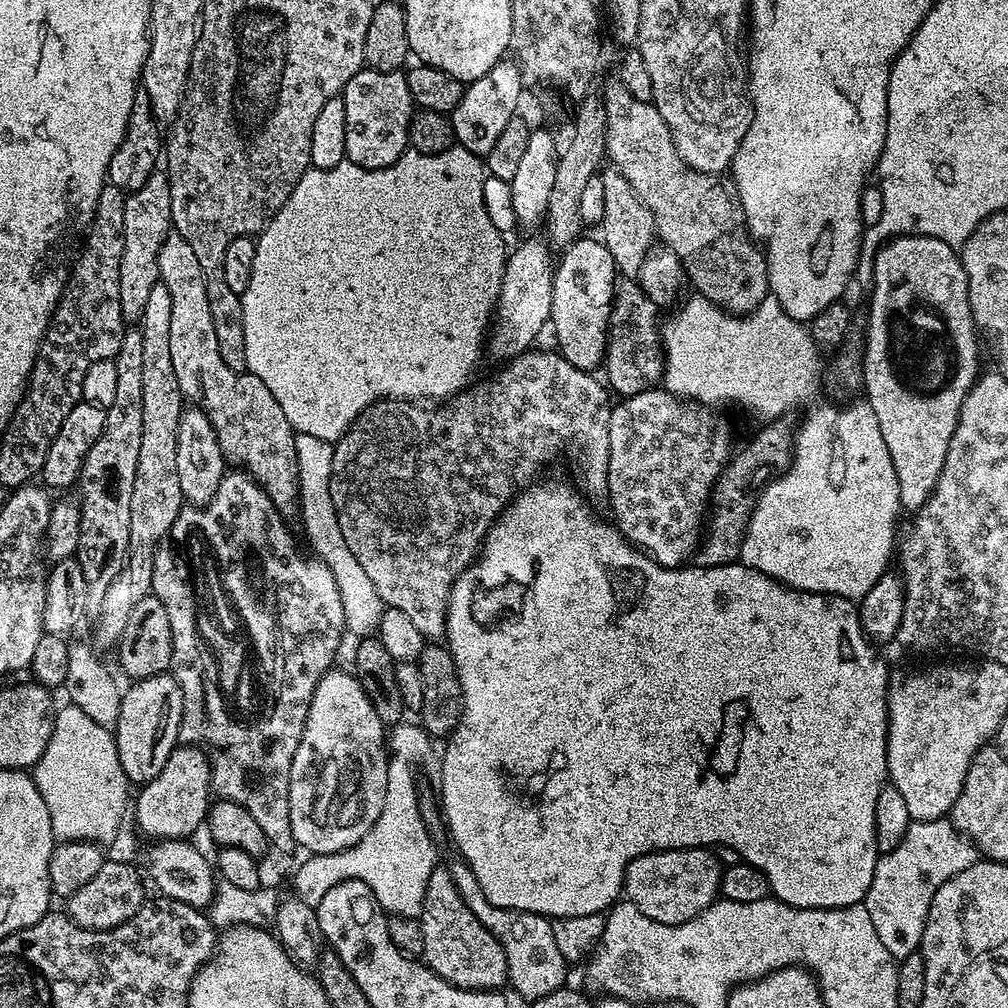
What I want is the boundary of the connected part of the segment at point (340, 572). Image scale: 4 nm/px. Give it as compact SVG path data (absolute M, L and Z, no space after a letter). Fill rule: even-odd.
M310 434L296 437L296 465L298 466L298 516L304 519L304 532L312 536L312 548L320 555L320 560L332 571L331 583L340 593L344 607L344 627L356 636L379 633L382 604L377 597L375 586L358 564L358 558L350 554L346 538L342 538L341 527L334 503L330 498L331 463L334 461L333 441L314 438Z

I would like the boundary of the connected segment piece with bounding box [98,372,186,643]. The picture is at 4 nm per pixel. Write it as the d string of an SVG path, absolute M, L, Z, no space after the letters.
M148 372L142 387L144 430L142 450L138 450L134 494L130 494L130 551L123 570L107 585L105 592L108 593L102 598L98 620L98 638L102 642L115 643L125 629L130 610L151 593L152 557L186 504L176 469L176 435L186 408L186 397L180 390L176 372Z

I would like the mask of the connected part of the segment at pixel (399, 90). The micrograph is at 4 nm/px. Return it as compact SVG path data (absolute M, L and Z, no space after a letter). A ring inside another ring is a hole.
M363 67L350 82L344 84L346 160L360 169L391 166L410 147L408 127L412 125L414 101L403 71L382 73Z

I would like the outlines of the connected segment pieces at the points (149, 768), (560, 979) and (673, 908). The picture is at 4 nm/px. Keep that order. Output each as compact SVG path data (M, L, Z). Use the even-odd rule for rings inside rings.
M171 674L137 680L128 693L120 697L120 709L114 725L116 753L129 781L136 786L149 784L166 766L180 739L182 690Z
M457 862L451 865L450 875L461 898L467 902L468 908L491 932L492 937L499 942L504 951L506 966L508 967L507 983L520 996L527 998L539 998L549 996L559 988L565 987L564 968L566 962L556 949L556 943L552 941L550 924L545 917L535 916L532 912L516 912L512 908L499 908L494 906L482 894L482 890L476 885L476 879L467 864Z
M707 847L667 848L634 858L622 872L623 895L654 922L681 924L692 920L713 904L720 888L722 864L708 852Z

